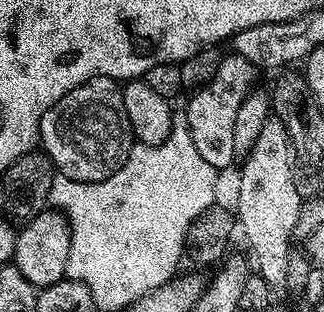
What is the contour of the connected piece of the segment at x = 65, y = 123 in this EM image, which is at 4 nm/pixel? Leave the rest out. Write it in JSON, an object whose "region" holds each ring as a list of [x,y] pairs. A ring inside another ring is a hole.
{"region":[[[97,76],[94,80],[83,82],[83,86],[75,86],[71,94],[59,98],[59,102],[55,102],[55,106],[51,106],[47,114],[43,114],[39,144],[51,158],[54,169],[60,175],[79,182],[99,182],[106,180],[125,165],[135,141],[131,122],[127,118],[127,110],[123,110],[121,90],[122,85],[118,81]]]}

